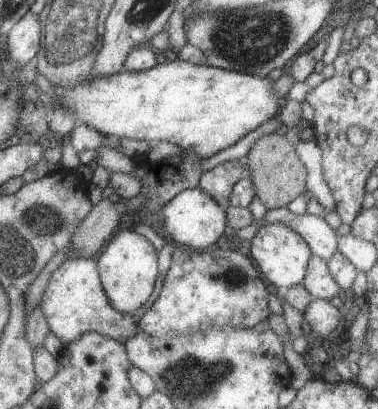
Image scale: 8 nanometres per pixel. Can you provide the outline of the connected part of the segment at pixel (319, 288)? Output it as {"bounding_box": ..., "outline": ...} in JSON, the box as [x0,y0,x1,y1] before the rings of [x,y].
{"bounding_box":[303,255,343,300],"outline":[[[316,255],[310,257],[303,287],[315,299],[329,300],[339,297],[343,292],[342,287],[332,277],[327,261]]]}

